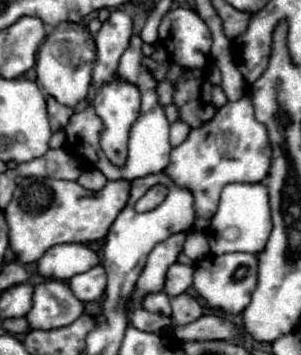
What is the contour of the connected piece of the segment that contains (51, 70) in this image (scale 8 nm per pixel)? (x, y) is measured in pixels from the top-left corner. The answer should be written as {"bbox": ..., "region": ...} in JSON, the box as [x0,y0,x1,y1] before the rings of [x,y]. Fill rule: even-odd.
{"bbox":[36,21,96,107],"region":[[[62,21],[58,27],[52,29],[52,33],[46,37],[44,45],[38,51],[36,83],[62,105],[74,107],[88,93],[94,63],[96,63],[96,45],[88,27],[82,27],[80,23],[72,21]]]}

